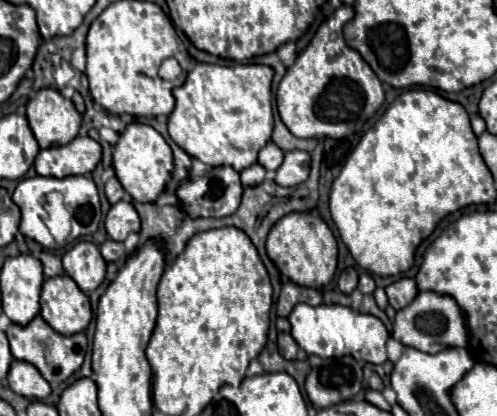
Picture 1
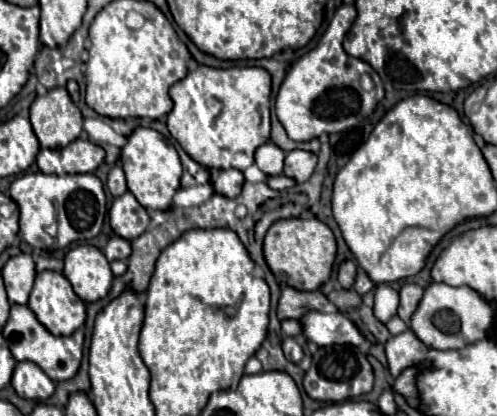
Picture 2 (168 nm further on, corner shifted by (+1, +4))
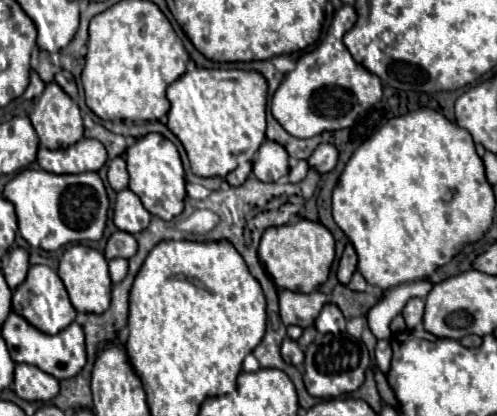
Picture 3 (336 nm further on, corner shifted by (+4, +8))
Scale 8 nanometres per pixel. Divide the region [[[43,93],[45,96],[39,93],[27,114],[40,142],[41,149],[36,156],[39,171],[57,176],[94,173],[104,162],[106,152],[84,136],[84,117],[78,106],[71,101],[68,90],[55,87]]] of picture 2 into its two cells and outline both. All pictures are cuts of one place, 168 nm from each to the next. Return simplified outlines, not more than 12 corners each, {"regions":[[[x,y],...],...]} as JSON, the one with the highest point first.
{"regions":[[[45,90],[27,117],[42,149],[84,136],[68,90]],[[82,136],[66,148],[41,148],[39,171],[57,176],[94,173],[101,146]]]}

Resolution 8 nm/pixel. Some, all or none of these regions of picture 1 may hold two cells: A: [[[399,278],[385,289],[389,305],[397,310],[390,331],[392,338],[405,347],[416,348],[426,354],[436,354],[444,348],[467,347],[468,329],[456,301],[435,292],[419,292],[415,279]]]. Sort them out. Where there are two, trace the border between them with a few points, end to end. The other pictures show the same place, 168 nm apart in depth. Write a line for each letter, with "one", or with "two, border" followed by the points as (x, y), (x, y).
A: two, border (418, 291), (407, 304), (397, 310)

